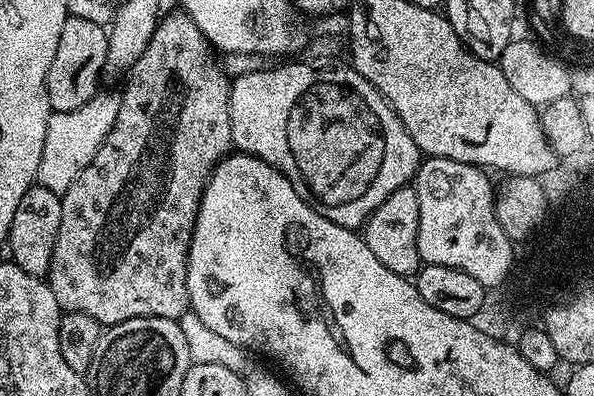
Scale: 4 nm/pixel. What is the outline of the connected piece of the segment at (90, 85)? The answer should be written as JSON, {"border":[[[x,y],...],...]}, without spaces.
{"border":[[[70,16],[61,28],[61,40],[57,40],[57,52],[47,73],[49,104],[54,112],[73,112],[81,104],[89,104],[94,94],[100,93],[99,77],[104,77],[105,52],[107,51],[107,26],[93,24],[93,20],[81,20]]]}

